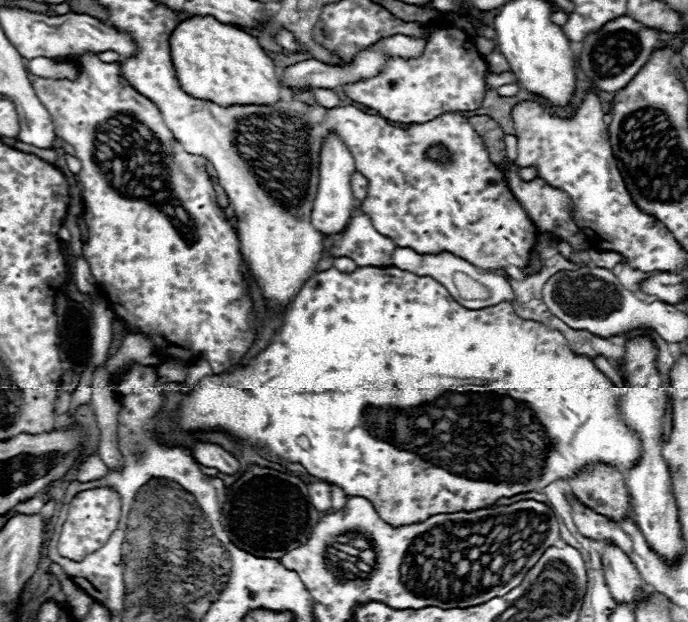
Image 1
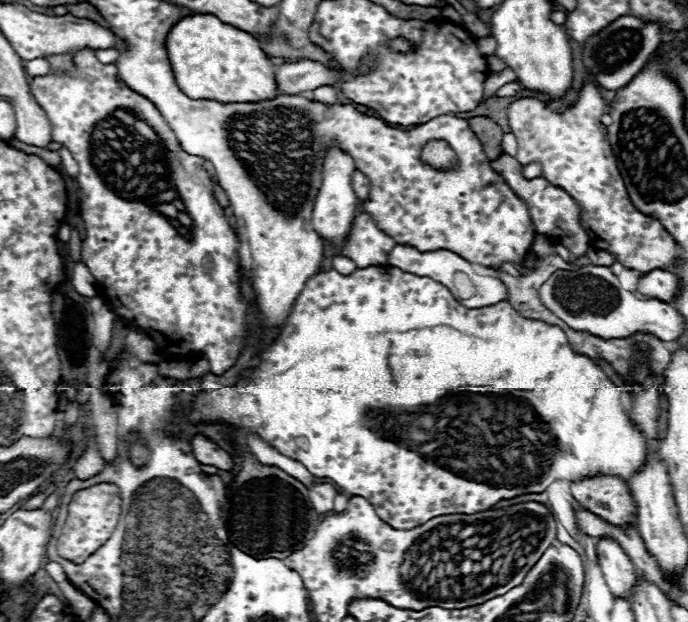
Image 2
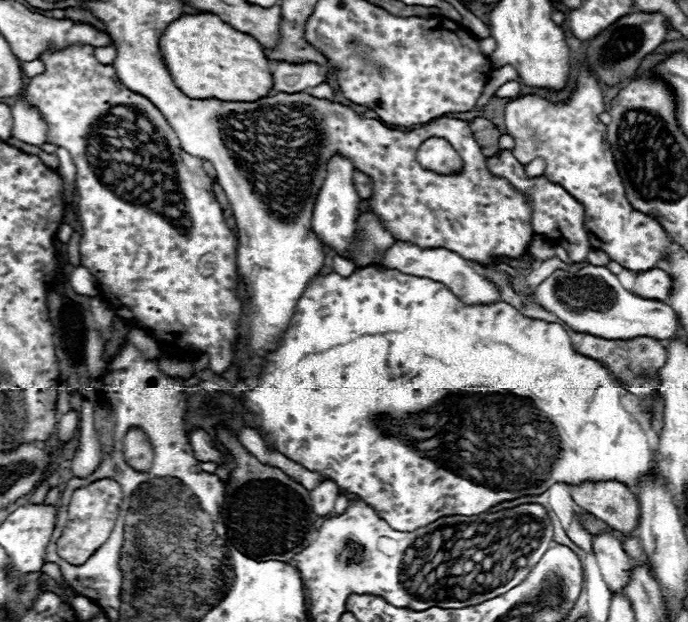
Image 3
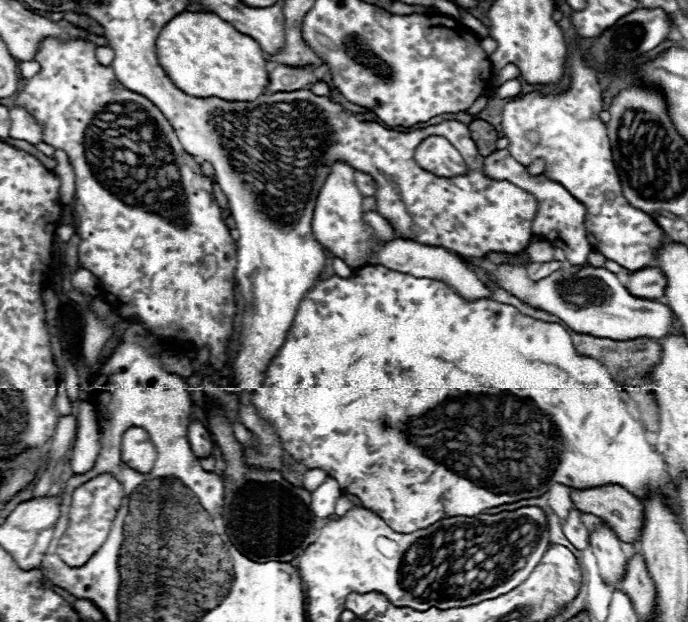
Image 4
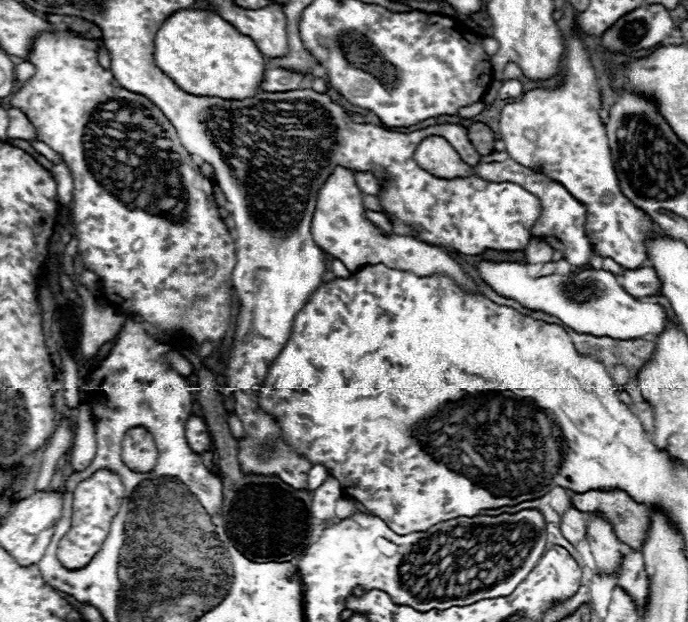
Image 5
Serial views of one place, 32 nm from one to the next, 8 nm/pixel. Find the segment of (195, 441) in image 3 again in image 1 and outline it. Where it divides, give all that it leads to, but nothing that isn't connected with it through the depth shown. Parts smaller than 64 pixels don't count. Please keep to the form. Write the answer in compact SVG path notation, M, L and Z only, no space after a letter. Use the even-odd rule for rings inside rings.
M196 440L192 452L194 452L196 462L200 462L202 466L218 468L224 474L238 474L238 470L240 470L238 460L232 454L228 454L226 450L222 450L220 446L216 446L216 444Z

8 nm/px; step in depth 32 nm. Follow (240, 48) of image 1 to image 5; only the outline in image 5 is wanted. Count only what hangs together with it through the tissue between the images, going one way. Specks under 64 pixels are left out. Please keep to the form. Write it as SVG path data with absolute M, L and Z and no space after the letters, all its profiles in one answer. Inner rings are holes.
M190 8L178 10L162 22L154 36L154 60L182 90L218 98L250 98L258 94L266 68L264 56L250 36L240 34L216 12Z

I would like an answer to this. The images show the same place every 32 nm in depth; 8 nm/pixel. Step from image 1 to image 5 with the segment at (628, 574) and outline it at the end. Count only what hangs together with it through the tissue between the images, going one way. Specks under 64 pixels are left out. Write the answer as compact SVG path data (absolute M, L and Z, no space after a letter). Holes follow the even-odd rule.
M590 512L590 516L592 518L590 518L590 524L586 528L586 540L590 544L592 556L594 556L598 566L616 570L620 564L620 556L633 550L616 538L614 528L610 526L610 522L602 514Z

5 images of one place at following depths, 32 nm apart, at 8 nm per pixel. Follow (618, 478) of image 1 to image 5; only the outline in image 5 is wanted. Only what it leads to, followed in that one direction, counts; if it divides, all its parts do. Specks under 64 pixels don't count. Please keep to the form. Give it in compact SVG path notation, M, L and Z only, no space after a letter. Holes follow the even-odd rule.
M590 490L572 494L572 504L582 512L602 512L612 524L616 536L634 550L640 550L650 530L650 512L644 504L636 504L622 490Z

